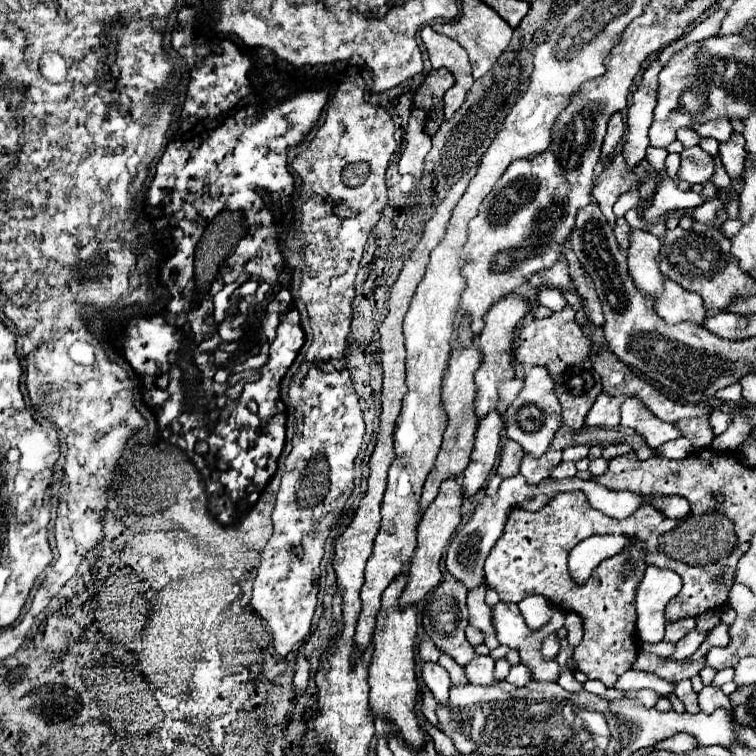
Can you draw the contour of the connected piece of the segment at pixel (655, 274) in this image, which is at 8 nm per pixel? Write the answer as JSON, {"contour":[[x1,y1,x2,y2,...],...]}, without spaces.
{"contour":[[631,231,629,273,643,295,655,297,663,291,663,273,659,271,661,241,647,231]]}

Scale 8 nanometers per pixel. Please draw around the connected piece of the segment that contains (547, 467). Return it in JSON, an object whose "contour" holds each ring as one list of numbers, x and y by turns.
{"contour":[[549,449,545,455,541,455,537,459,531,455,525,455,523,463,521,463,521,473,525,475,525,479,531,485,535,485,535,483,543,481,545,477,549,477,559,461,561,461,561,451,553,451,553,449]]}

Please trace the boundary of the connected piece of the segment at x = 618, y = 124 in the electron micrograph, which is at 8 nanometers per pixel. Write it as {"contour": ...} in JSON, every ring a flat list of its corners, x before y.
{"contour":[[615,113,615,115,611,117,611,121,609,121,609,127,607,127,607,135,605,135,603,149,601,149,601,161,605,161,605,159,615,151,615,147,619,145,623,133,625,133,623,115,621,115,621,113]]}

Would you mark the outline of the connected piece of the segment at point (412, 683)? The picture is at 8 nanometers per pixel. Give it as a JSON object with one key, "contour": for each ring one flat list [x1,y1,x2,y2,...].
{"contour":[[401,573,397,579,391,581,391,585,385,589,381,597,381,611,377,613,377,623,373,631,373,659,369,667,369,685,371,695,369,703,379,705,379,711,383,711,393,725,397,725,401,737,411,745,419,747,423,743,423,731,417,725,415,717,415,699,417,699,417,679,415,679,415,637,417,637,417,607,399,609,397,601,405,589,407,573]]}

